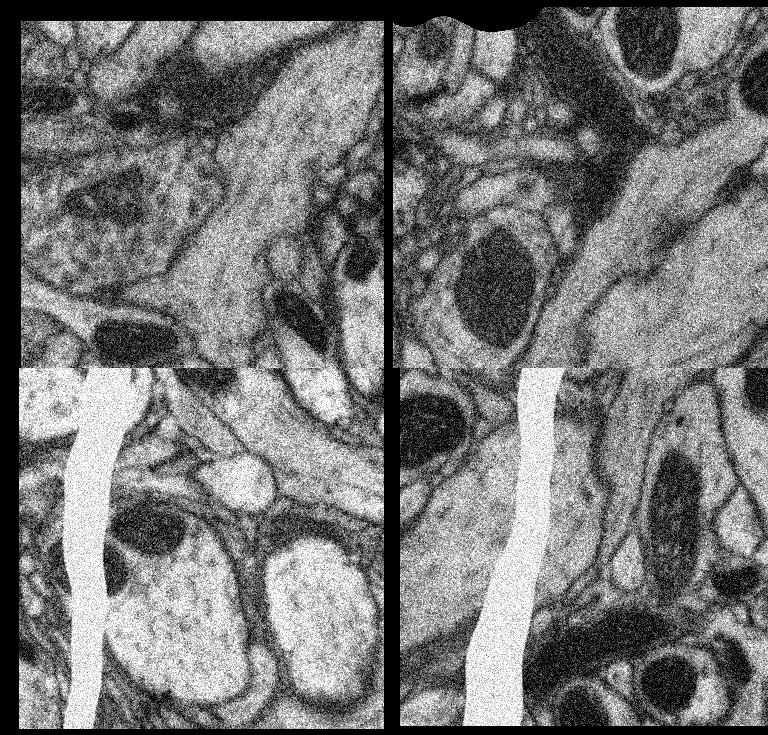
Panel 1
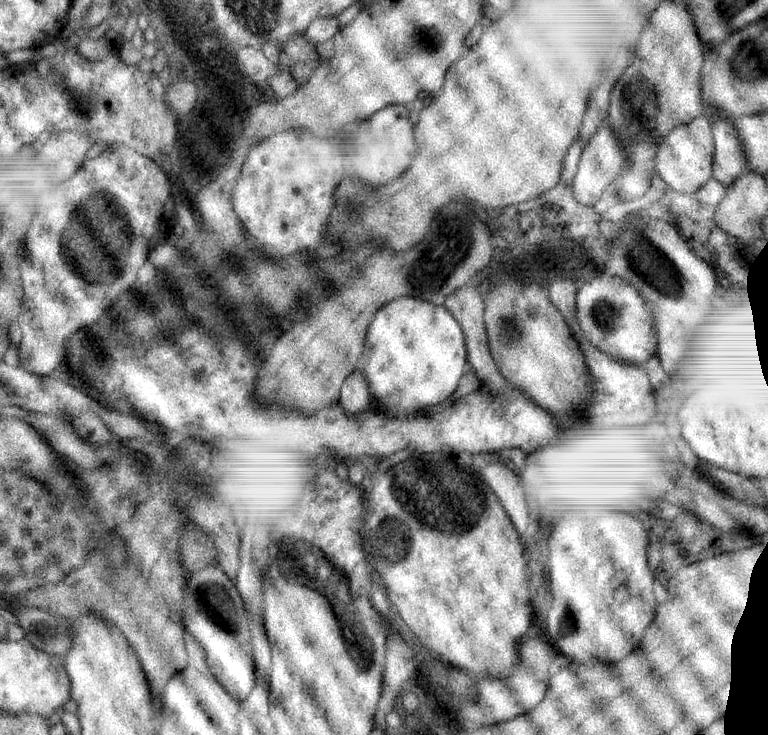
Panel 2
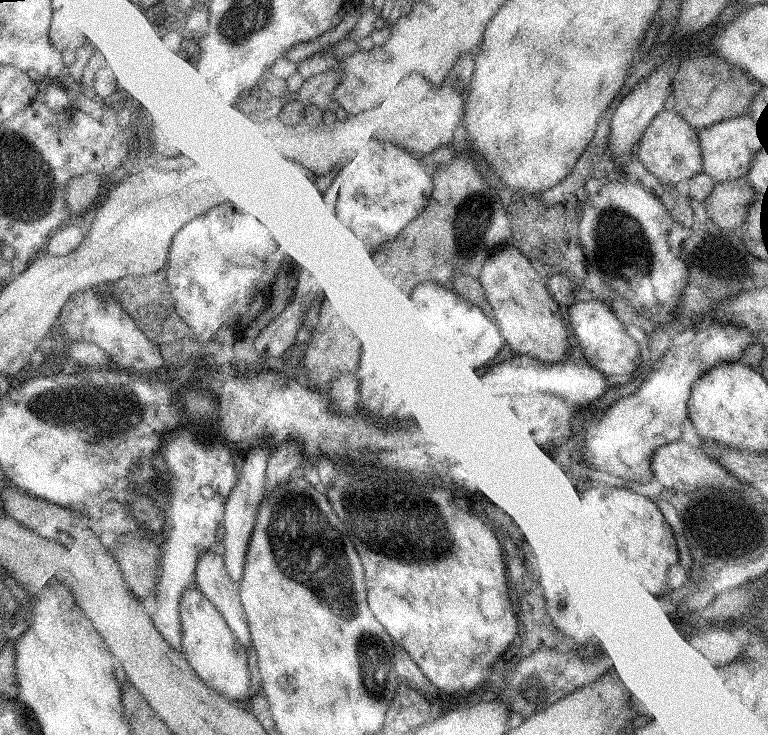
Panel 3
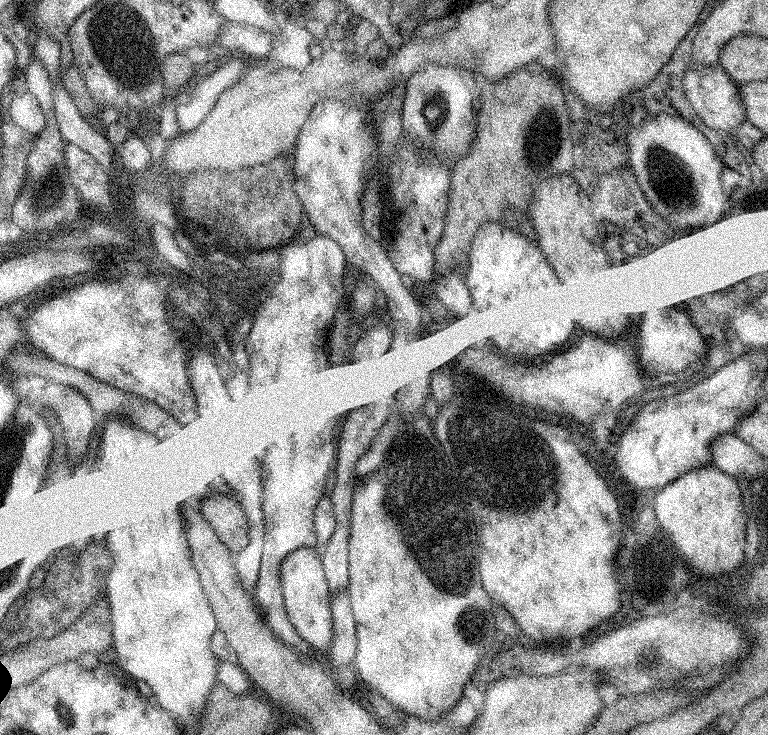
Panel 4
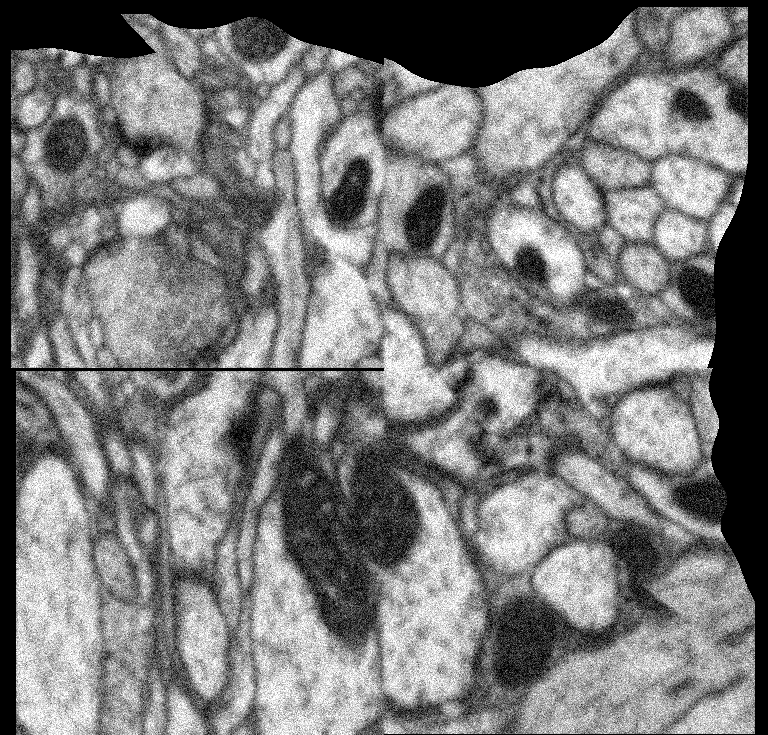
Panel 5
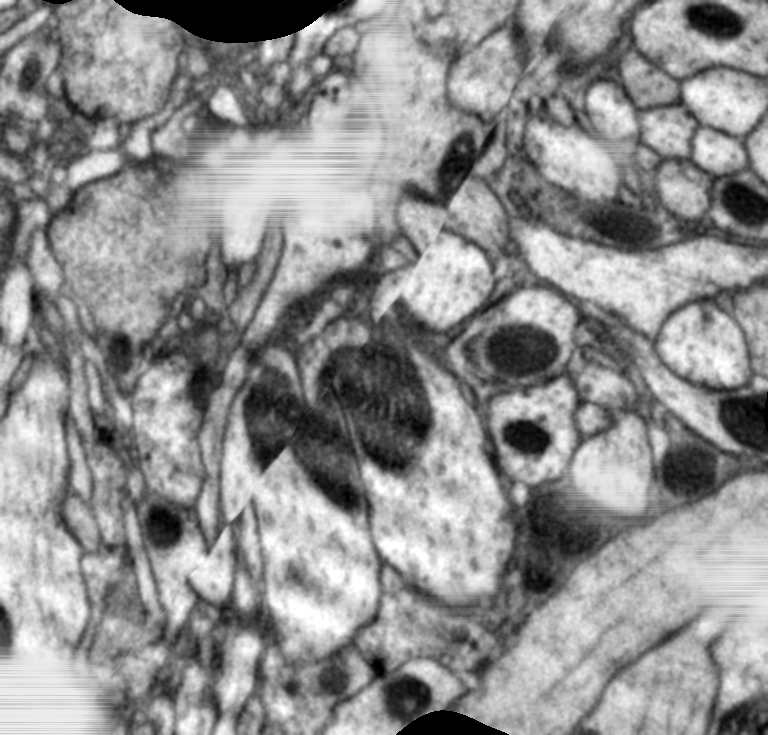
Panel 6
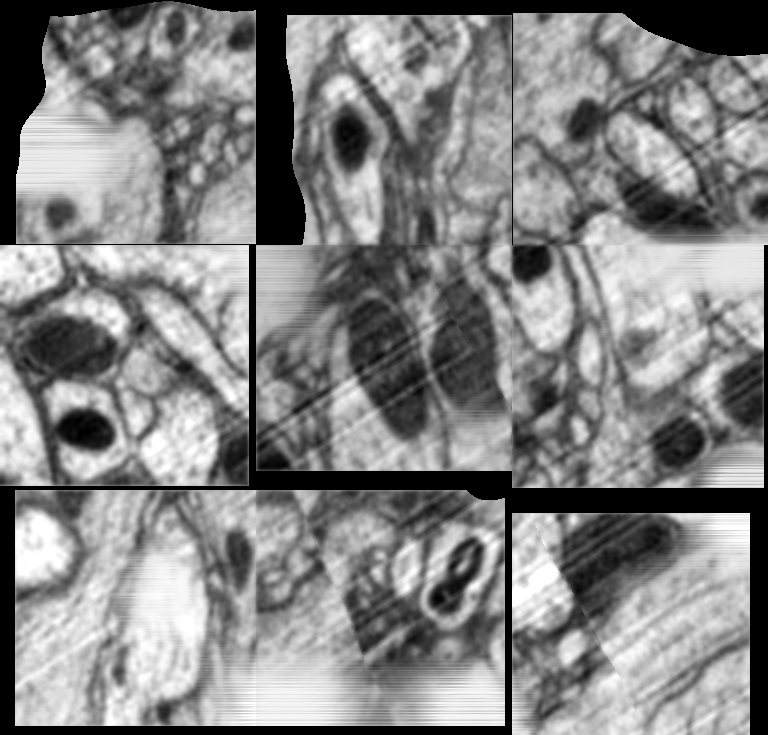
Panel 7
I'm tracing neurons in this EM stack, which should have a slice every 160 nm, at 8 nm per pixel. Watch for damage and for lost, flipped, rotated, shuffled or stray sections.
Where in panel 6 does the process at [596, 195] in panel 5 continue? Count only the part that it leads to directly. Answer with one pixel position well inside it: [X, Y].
[615, 118]

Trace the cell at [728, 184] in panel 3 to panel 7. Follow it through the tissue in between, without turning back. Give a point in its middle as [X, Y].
[762, 203]

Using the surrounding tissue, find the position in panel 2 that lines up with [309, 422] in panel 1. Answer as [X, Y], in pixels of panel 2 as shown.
[621, 419]

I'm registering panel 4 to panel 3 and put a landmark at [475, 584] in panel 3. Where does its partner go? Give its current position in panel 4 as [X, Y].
[593, 548]

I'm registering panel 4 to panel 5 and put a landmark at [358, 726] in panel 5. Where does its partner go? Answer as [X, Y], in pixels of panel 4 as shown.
[456, 642]

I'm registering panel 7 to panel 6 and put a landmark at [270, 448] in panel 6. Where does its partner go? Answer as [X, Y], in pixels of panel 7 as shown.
[391, 417]

